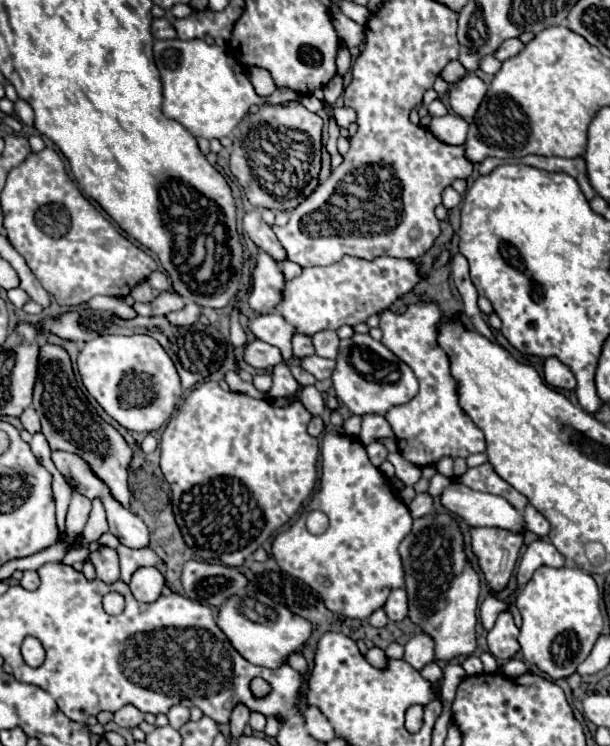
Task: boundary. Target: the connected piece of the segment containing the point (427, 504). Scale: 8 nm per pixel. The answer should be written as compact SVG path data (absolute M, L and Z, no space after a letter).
M418 493L408 509L410 509L414 519L422 519L432 511L432 497L426 495L426 493Z

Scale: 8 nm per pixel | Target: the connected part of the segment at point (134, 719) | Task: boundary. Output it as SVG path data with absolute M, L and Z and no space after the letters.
M124 705L120 711L114 713L114 721L120 725L120 727L136 727L138 723L144 721L144 713L138 711L136 707L132 705Z

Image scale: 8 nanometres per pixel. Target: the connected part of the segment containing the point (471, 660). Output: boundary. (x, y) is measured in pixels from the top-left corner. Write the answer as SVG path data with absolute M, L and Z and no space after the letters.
M470 655L470 657L462 663L462 667L464 667L464 671L466 671L468 675L480 675L480 673L482 673L482 663L480 663L480 659L478 659L476 655Z

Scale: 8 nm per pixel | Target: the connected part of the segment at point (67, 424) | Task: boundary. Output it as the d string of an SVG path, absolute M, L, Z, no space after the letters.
M54 343L40 345L40 359L38 359L38 379L34 385L34 411L40 415L42 433L48 439L52 449L78 453L86 459L92 471L110 487L110 493L128 507L130 489L128 489L128 465L132 459L132 449L124 441L124 437L108 425L92 405L88 405L86 395L78 389L70 355L64 347Z

